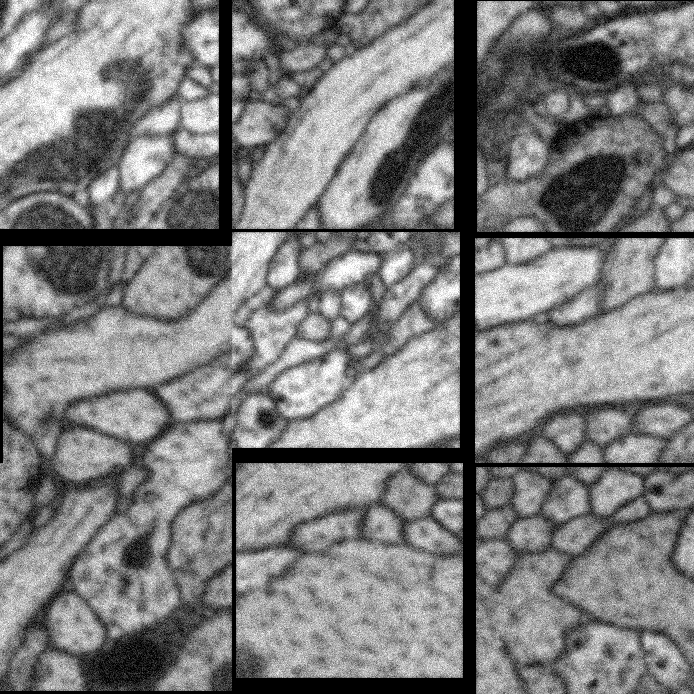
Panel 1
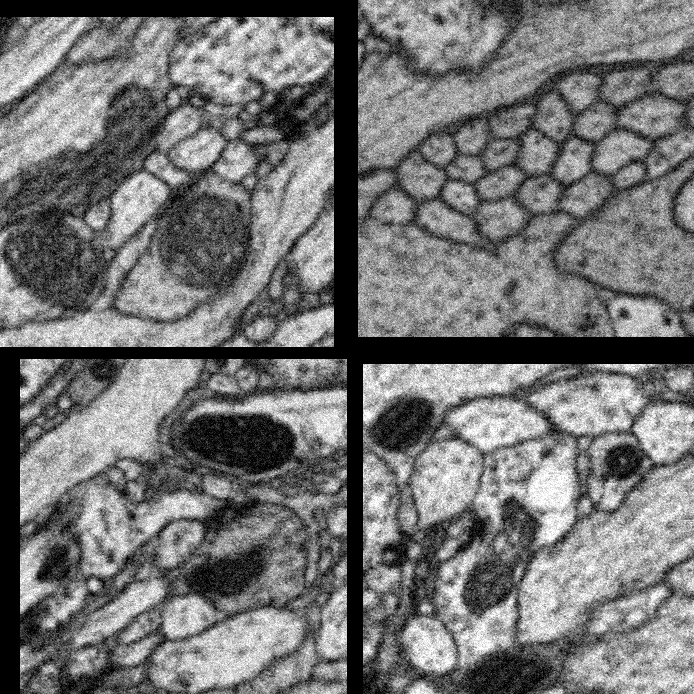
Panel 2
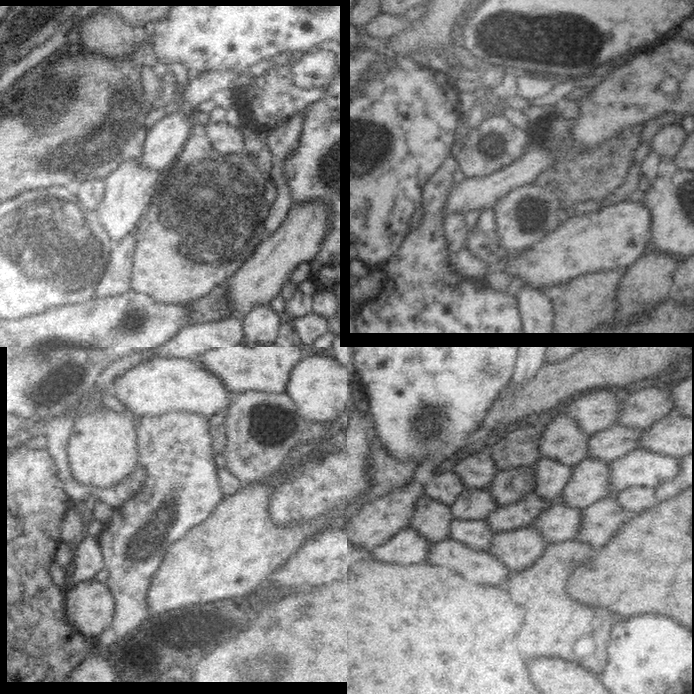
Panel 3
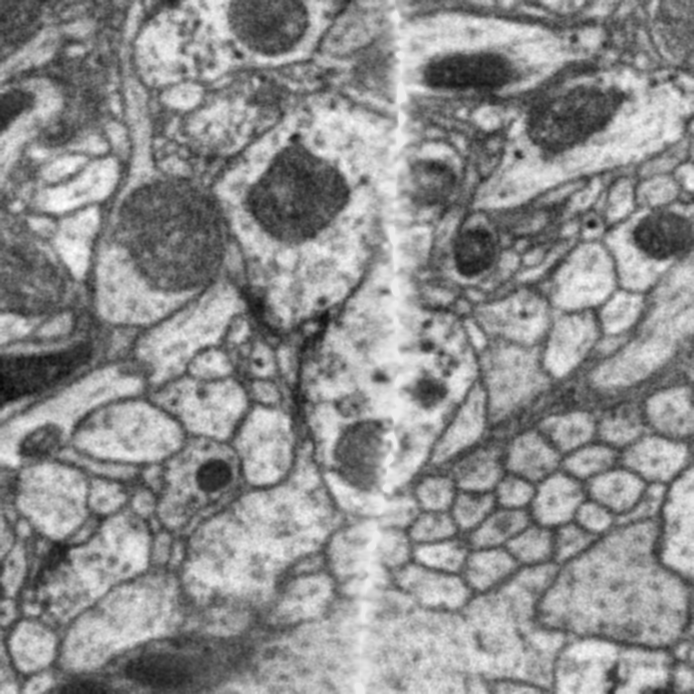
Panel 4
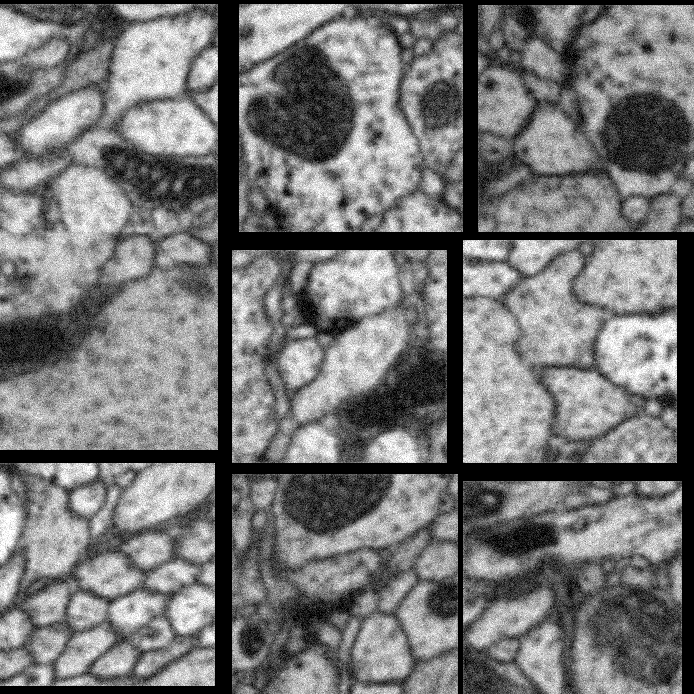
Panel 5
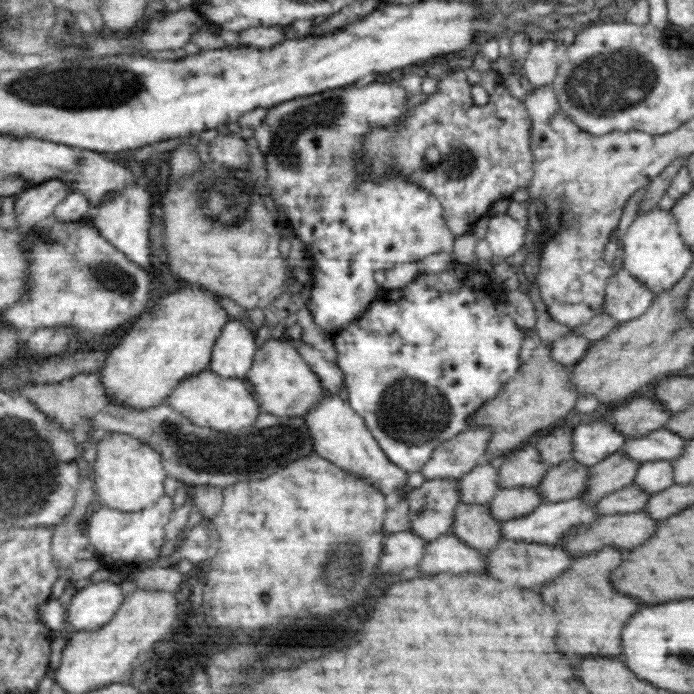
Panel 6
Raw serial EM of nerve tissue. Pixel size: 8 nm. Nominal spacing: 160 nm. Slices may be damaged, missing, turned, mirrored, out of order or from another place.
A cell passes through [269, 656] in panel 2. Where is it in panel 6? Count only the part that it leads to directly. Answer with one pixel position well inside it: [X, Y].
[654, 253]

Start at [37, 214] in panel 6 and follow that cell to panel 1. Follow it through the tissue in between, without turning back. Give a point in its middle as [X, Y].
[212, 113]

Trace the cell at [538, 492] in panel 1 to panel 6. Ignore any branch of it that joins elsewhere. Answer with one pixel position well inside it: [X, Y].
[594, 442]

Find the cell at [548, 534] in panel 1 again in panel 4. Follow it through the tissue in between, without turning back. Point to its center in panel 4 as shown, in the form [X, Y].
[534, 546]

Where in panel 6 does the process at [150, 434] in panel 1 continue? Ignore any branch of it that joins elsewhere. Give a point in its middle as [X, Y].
[220, 404]

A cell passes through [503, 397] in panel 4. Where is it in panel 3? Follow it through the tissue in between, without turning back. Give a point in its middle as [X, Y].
[580, 307]

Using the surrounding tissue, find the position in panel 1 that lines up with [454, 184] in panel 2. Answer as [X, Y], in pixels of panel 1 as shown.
[457, 504]

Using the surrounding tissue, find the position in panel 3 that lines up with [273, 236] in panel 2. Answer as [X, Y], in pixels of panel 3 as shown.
[275, 212]

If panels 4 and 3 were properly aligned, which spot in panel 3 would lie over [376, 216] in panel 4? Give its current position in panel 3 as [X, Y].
[424, 166]

